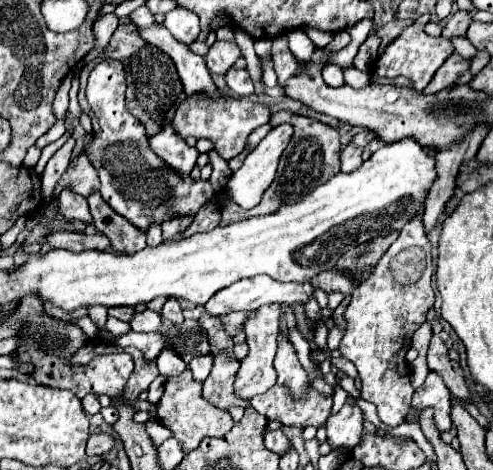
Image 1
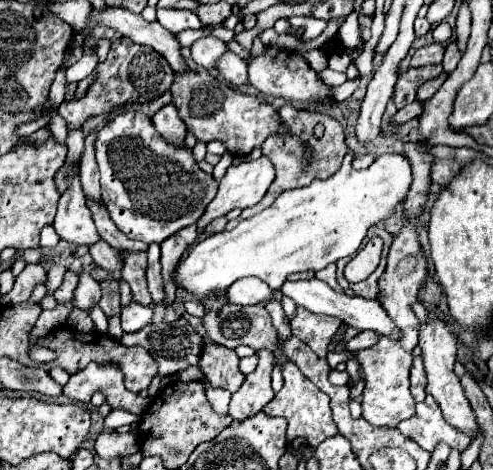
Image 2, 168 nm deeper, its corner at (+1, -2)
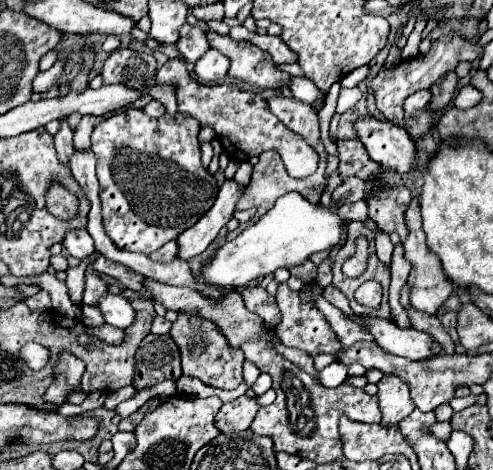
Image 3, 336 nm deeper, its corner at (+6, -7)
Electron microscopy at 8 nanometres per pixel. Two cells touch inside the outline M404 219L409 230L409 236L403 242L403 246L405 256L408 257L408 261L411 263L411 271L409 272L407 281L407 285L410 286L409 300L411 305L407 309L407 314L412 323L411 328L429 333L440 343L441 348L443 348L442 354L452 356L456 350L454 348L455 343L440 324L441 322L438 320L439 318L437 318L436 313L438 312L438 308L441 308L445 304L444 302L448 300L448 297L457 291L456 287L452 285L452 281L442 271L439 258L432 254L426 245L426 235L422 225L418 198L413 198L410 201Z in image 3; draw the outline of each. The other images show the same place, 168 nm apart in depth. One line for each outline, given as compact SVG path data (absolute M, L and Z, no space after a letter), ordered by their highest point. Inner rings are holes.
M413 198L410 201L404 219L409 230L409 236L403 242L403 246L405 256L408 257L408 261L411 263L411 271L409 272L407 281L407 285L410 286L410 305L411 308L418 310L418 312L425 312L428 316L436 316L438 308L441 308L445 304L444 302L448 300L448 297L457 290L452 285L452 281L442 271L439 258L432 254L426 245L426 235L422 225L418 198Z
M414 308L407 309L407 314L411 320L412 327L419 331L429 333L440 343L443 348L442 354L453 355L456 348L455 343L451 340L448 332L444 330L437 316L428 316L425 312L418 312Z

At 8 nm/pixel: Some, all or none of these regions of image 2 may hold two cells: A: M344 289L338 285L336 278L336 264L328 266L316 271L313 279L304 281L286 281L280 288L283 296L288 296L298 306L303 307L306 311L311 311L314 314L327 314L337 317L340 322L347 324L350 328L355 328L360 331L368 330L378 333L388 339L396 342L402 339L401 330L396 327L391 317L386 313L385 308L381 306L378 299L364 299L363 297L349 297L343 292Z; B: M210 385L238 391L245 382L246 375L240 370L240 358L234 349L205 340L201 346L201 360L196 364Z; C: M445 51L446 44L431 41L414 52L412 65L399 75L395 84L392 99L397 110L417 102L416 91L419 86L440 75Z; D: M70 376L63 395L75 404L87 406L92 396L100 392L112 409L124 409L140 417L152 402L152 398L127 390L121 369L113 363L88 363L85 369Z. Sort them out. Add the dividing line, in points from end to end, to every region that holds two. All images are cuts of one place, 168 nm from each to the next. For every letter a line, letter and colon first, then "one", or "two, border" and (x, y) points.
A: two, border (315, 278), (324, 280), (333, 289), (342, 292)
B: one
C: two, border (441, 64), (437, 62), (418, 67), (411, 66)
D: one

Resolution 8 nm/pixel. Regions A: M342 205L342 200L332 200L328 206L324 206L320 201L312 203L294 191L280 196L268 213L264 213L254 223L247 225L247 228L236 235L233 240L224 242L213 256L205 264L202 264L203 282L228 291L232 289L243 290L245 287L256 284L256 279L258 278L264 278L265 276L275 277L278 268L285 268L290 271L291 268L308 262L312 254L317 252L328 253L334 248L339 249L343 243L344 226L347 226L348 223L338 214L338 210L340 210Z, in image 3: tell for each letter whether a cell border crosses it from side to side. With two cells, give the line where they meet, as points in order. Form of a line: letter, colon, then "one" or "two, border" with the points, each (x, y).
A: one

